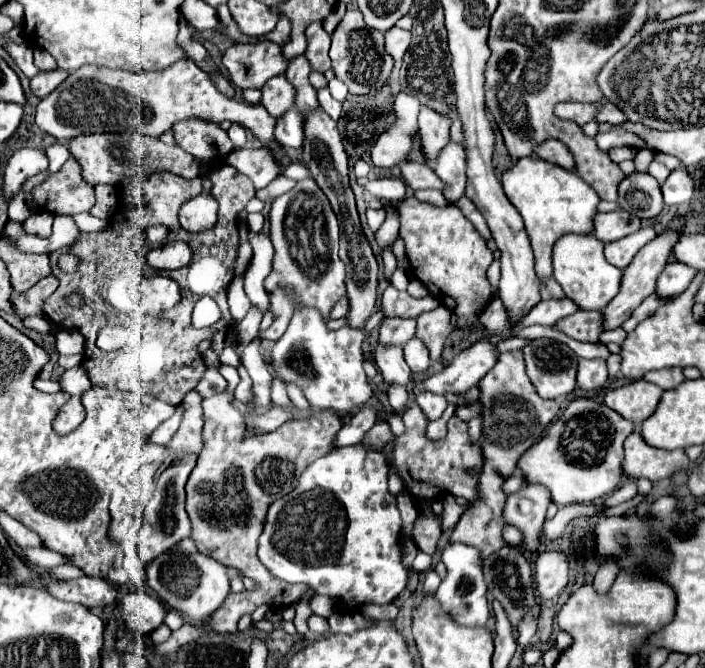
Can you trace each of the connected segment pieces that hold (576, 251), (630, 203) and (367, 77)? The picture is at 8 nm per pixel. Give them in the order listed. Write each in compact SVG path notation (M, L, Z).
M567 234L557 240L553 248L553 276L561 284L567 298L571 298L583 310L603 310L611 298L619 292L623 270L611 266L603 256L603 242L591 236Z
M641 172L627 176L619 186L619 206L641 220L657 218L665 206L659 182Z
M347 10L345 18L339 22L331 36L331 50L329 50L333 72L339 80L349 86L351 94L369 94L381 90L393 70L393 58L385 52L383 34L371 30L363 22L363 14L359 10Z

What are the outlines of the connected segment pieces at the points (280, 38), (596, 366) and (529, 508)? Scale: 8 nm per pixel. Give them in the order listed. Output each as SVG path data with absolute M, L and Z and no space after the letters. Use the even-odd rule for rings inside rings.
M281 18L279 24L275 26L275 30L271 30L271 32L269 32L267 36L263 36L263 38L271 40L271 42L275 42L275 44L283 44L283 42L287 42L289 32L291 32L291 24L289 24L289 20L287 20L287 18Z
M579 358L579 372L577 372L579 388L593 390L603 386L605 382L607 382L607 366L603 358L595 358L595 360Z
M525 484L519 492L507 498L503 516L509 524L517 526L523 532L525 536L521 544L523 548L535 550L539 546L541 526L549 504L551 504L551 492L539 484Z

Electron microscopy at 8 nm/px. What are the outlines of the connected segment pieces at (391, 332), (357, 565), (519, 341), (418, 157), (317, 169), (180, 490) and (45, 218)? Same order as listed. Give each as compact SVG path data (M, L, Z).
M385 318L379 328L379 342L403 346L415 336L415 318Z
M355 444L355 446L345 446L345 448L339 448L339 450L331 450L327 456L323 458L317 458L311 466L307 466L307 470L301 474L301 480L297 484L297 488L275 500L271 506L269 506L269 514L267 514L267 522L265 522L265 530L259 538L259 560L265 564L265 568L285 580L285 582L291 582L291 584L309 584L317 594L325 594L325 596L331 596L331 598L341 598L341 602L345 606L351 606L351 604L367 604L367 602L373 602L373 604L389 604L393 602L393 598L397 598L397 594L405 588L405 582L407 582L407 570L403 568L401 564L401 550L399 550L399 534L401 534L401 518L399 518L399 510L397 510L397 502L395 502L395 496L389 494L387 490L387 472L389 472L389 466L383 458L383 454L379 452L373 452L373 450L367 450L365 446L361 444Z
M515 336L515 338L509 338L509 340L499 342L499 352L505 352L505 350L521 350L521 348L525 348L525 346L529 346L529 344L531 344L531 340Z
M419 132L413 134L413 148L407 156L407 160L413 160L413 162L419 162L419 164L427 164L427 158L423 158L423 150L421 150L421 142L419 142Z
M317 106L313 112L309 112L303 120L305 120L303 122L303 132L305 132L303 150L307 150L307 166L309 166L311 178L315 178L319 188L327 194L331 208L335 210L339 226L341 226L339 258L345 262L345 268L347 268L345 284L347 284L347 298L349 298L349 312L347 312L345 320L347 320L347 326L351 326L351 328L363 328L365 322L369 320L369 316L373 314L373 306L377 300L377 276L379 276L377 258L361 230L359 214L355 208L355 196L349 188L347 154L341 144L341 136L337 132L337 124L331 120L331 116L321 106Z
M185 456L181 462L171 466L169 470L163 470L157 478L157 490L153 498L149 500L143 516L143 528L141 528L141 560L145 564L153 562L157 554L163 554L163 550L169 550L171 546L179 544L183 538L191 538L191 522L185 512L185 482L195 466L197 456Z
M35 212L35 214L31 214L23 222L23 226L25 226L27 232L37 234L41 238L45 238L45 236L51 234L51 224L53 224L53 214L47 214L47 212Z

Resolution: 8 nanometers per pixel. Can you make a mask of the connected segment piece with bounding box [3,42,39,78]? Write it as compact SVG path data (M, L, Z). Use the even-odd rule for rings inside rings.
M5 42L3 48L15 60L15 64L23 70L25 76L33 78L39 72L39 68L33 64L33 47L31 44L27 42L20 44L17 44L17 42Z

